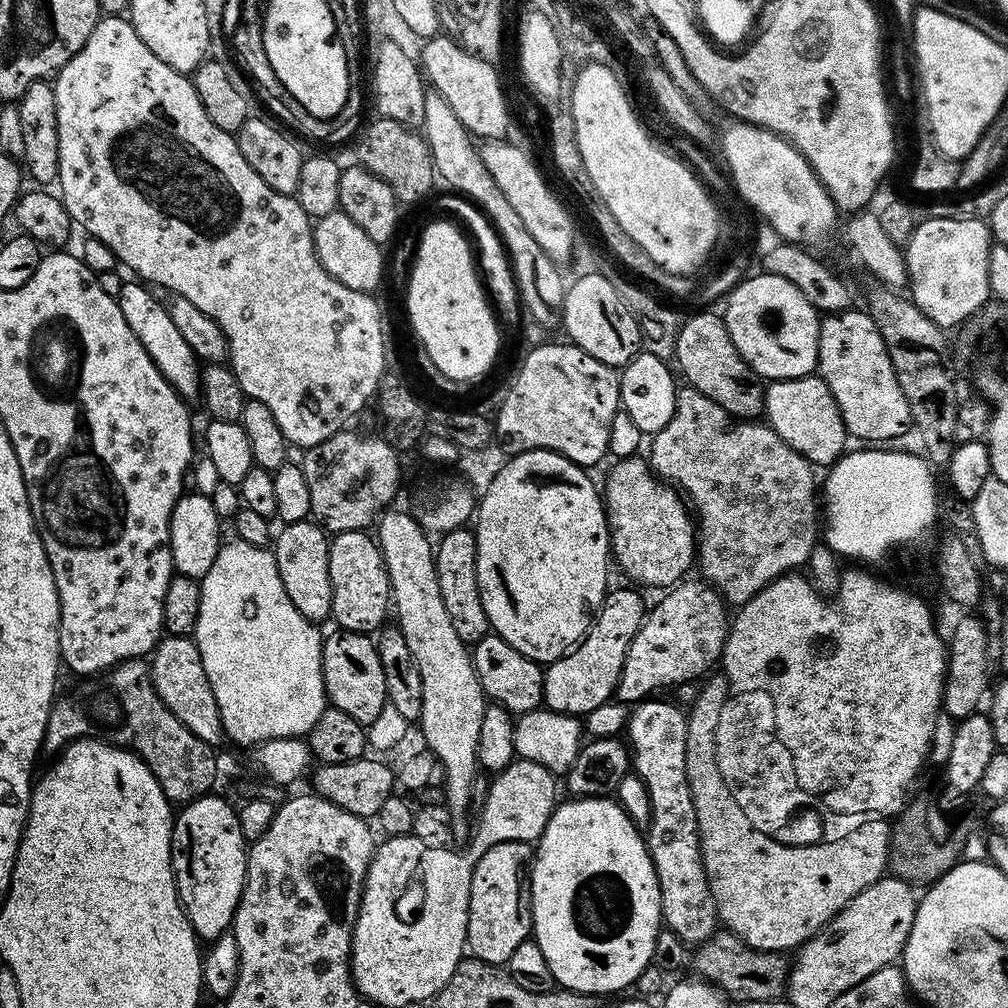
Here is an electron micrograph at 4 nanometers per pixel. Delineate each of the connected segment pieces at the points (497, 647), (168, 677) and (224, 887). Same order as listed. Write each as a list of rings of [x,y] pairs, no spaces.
[[[483,636],[477,644],[471,645],[472,665],[485,697],[491,703],[501,704],[507,712],[519,714],[532,712],[544,702],[544,668],[536,661],[526,658],[510,642],[501,636]]]
[[[165,635],[150,653],[150,671],[158,698],[162,698],[174,718],[178,718],[178,722],[182,722],[195,736],[202,738],[202,742],[206,742],[214,750],[219,749],[219,744],[226,740],[224,727],[195,639],[192,636]]]
[[[217,794],[200,796],[196,800],[189,800],[184,808],[175,813],[172,822],[172,869],[176,879],[176,889],[180,895],[180,904],[184,913],[196,931],[201,941],[211,942],[219,938],[222,933],[229,931],[232,919],[236,913],[238,902],[242,898],[242,890],[248,873],[249,845],[242,834],[240,818],[235,807],[231,808],[222,797]]]

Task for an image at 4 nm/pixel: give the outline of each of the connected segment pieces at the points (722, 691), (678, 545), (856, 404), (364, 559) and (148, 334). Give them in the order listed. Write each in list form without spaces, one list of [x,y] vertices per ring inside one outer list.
[[[717,674],[717,676],[709,675],[707,679],[703,681],[702,687],[697,694],[697,700],[693,702],[690,707],[690,711],[687,713],[688,717],[688,737],[686,738],[686,774],[688,775],[688,781],[690,782],[690,790],[692,791],[692,797],[694,798],[694,810],[696,811],[696,817],[698,818],[698,830],[700,831],[700,853],[704,859],[704,869],[706,870],[706,878],[710,882],[710,894],[714,898],[716,903],[716,915],[719,923],[723,925],[727,931],[732,932],[735,936],[739,936],[741,940],[746,941],[752,948],[757,948],[763,952],[783,952],[787,953],[788,948],[791,950],[799,949],[801,944],[806,943],[810,937],[815,936],[817,932],[821,931],[827,924],[833,920],[836,915],[844,909],[844,907],[854,899],[859,892],[866,890],[866,886],[870,886],[874,881],[879,880],[881,876],[885,875],[888,868],[888,842],[890,839],[890,824],[880,824],[880,822],[874,822],[874,824],[860,824],[860,828],[856,828],[856,832],[852,832],[851,836],[840,836],[840,840],[832,840],[832,844],[824,844],[824,840],[816,840],[816,844],[804,844],[804,848],[788,848],[788,844],[776,844],[776,836],[772,836],[772,824],[776,824],[776,812],[768,812],[768,816],[764,816],[764,802],[752,802],[750,800],[742,800],[754,820],[754,824],[766,832],[766,840],[764,836],[756,836],[756,832],[752,832],[752,828],[748,828],[748,820],[744,820],[744,816],[740,816],[740,808],[737,808],[736,804],[732,804],[732,800],[728,800],[728,792],[725,792],[723,784],[720,782],[720,778],[716,772],[715,752],[713,747],[712,732],[716,729],[718,724],[718,714],[722,711],[722,708],[727,702],[727,698],[730,695],[730,687],[725,675]]]
[[[643,455],[626,456],[615,463],[608,472],[604,488],[602,484],[615,567],[617,564],[630,579],[637,580],[632,581],[637,585],[667,589],[689,575],[688,567],[691,564],[693,567],[698,556],[698,528],[690,515],[689,505],[673,485],[652,471]]]
[[[845,310],[825,315],[820,321],[820,341],[818,342],[818,375],[830,386],[830,394],[834,394],[834,402],[838,402],[838,410],[842,414],[842,422],[846,426],[849,437],[856,436],[860,442],[888,442],[909,430],[910,406],[906,396],[898,386],[894,368],[891,366],[890,354],[882,340],[875,320],[867,311],[852,312]]]
[[[361,530],[358,532],[337,532],[335,535],[329,539],[328,549],[330,550],[330,586],[334,590],[334,602],[332,603],[332,614],[331,619],[336,620],[335,627],[337,629],[343,630],[345,632],[362,632],[365,634],[375,633],[377,630],[383,629],[385,627],[386,621],[384,619],[389,619],[390,616],[390,601],[392,598],[392,587],[388,581],[388,571],[384,565],[384,554],[380,551],[379,543],[371,535],[368,537],[369,533],[367,531]]]
[[[121,283],[118,303],[122,310],[122,318],[126,318],[126,326],[138,334],[138,342],[146,346],[146,354],[154,362],[154,366],[165,376],[166,382],[188,402],[195,401],[200,394],[200,373],[194,350],[186,346],[186,338],[174,326],[174,321],[166,315],[166,310],[153,298],[151,291],[143,283]]]

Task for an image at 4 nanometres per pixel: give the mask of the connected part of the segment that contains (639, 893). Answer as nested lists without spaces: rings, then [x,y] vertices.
[[[581,796],[568,798],[557,803],[552,817],[546,822],[534,848],[534,859],[530,865],[532,874],[532,930],[536,945],[546,954],[546,962],[550,962],[550,970],[554,974],[557,985],[561,989],[589,994],[605,994],[604,992],[620,992],[624,987],[635,985],[638,974],[647,964],[652,963],[654,954],[654,938],[660,933],[662,917],[660,915],[660,887],[654,870],[654,862],[648,853],[648,845],[641,829],[626,814],[626,810],[615,799],[608,796]]]

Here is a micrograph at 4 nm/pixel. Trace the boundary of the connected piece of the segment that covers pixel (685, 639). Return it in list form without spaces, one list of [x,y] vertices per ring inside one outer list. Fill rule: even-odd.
[[[691,580],[669,587],[661,595],[665,596],[647,609],[630,650],[626,650],[626,662],[616,687],[617,701],[635,706],[649,699],[655,688],[668,690],[680,683],[699,681],[709,671],[707,668],[721,659],[730,623],[726,601],[711,584]]]

